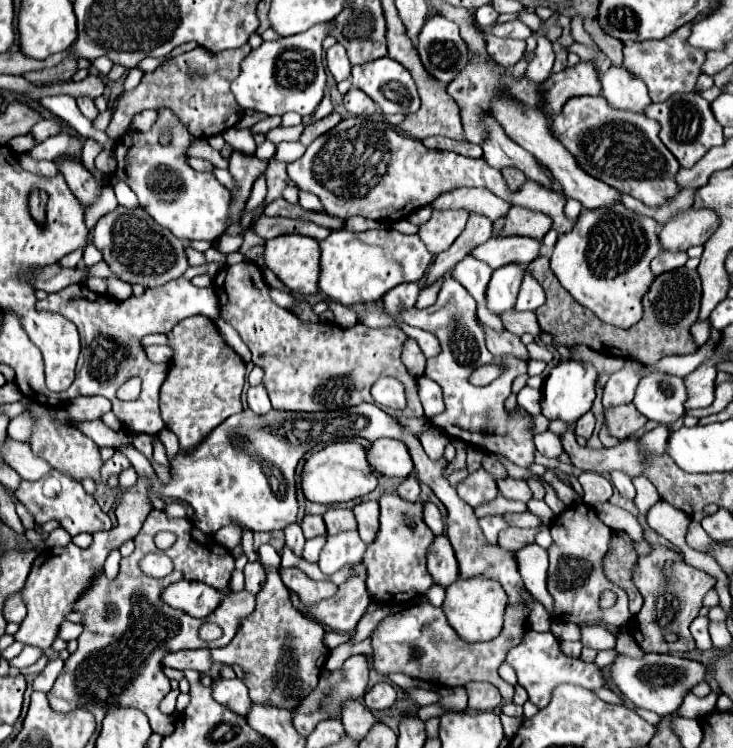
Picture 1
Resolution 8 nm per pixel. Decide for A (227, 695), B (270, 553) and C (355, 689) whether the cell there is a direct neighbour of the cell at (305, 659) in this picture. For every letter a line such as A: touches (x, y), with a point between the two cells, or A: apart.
A: touches (247, 691)
B: touches (272, 566)
C: touches (310, 692)

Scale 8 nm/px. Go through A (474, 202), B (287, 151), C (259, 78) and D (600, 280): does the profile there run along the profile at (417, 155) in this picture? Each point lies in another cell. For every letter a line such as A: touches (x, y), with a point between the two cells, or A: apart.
A: touches (473, 187)
B: touches (298, 158)
C: apart
D: touches (570, 230)

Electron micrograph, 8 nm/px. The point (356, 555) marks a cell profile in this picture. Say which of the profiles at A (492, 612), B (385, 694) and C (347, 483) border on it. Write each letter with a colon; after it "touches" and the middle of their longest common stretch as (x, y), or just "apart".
A: apart
B: apart
C: apart

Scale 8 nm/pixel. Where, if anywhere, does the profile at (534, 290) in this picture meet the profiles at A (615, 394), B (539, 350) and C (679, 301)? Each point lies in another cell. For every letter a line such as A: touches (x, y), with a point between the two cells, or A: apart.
A: apart
B: apart
C: touches (540, 285)

